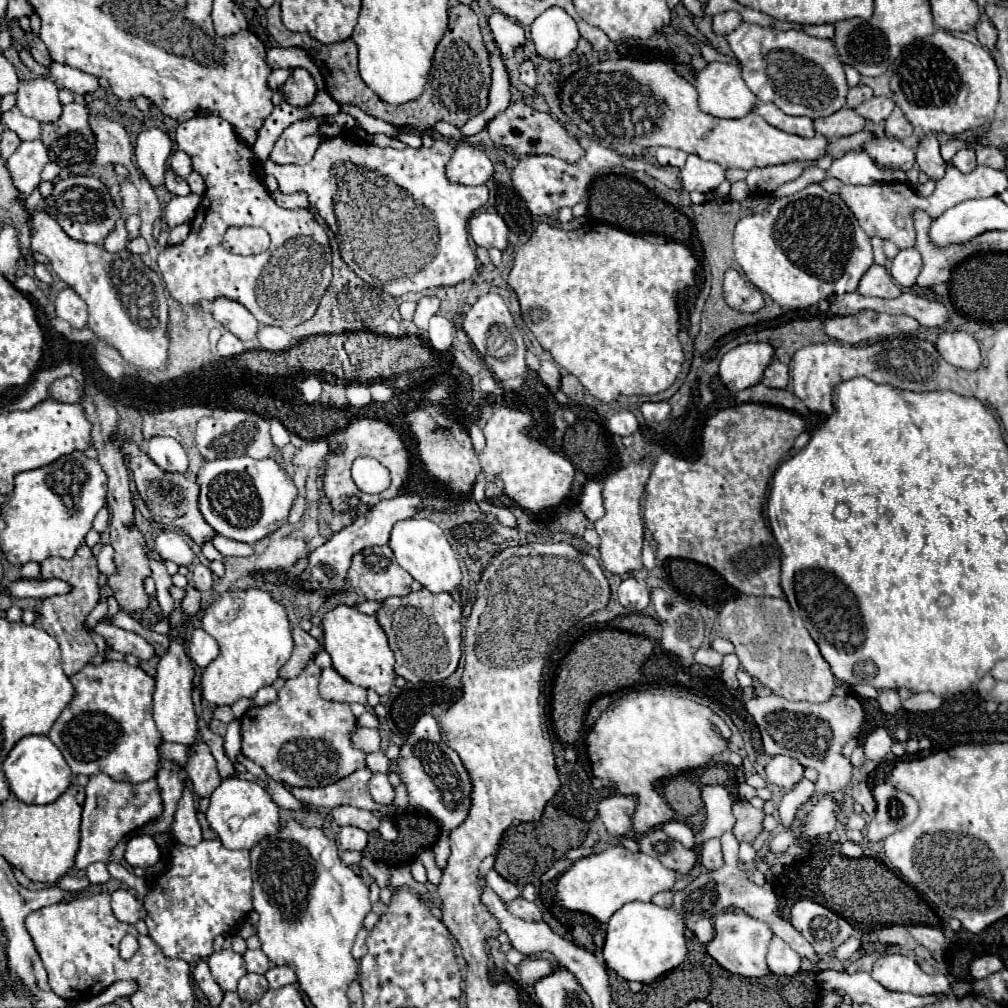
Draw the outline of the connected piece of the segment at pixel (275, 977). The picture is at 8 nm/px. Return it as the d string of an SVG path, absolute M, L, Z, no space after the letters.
M270 967L264 977L268 979L270 989L280 989L290 983L296 983L296 973L290 967Z

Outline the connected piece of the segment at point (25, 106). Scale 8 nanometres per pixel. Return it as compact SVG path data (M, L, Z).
M36 77L22 79L16 91L16 107L28 115L38 119L40 123L52 123L52 119L60 117L62 105L58 101L58 89L52 79Z

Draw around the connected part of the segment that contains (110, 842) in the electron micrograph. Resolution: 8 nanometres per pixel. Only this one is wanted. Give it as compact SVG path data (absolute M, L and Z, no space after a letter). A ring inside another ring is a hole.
M104 773L90 777L86 785L86 803L84 803L82 825L80 825L80 849L76 853L74 865L68 871L68 875L86 869L90 863L108 861L110 851L116 847L116 843L122 837L136 831L138 827L144 827L152 819L160 817L160 811L162 811L162 799L160 799L160 789L156 785L156 779L132 785L132 783L116 783Z

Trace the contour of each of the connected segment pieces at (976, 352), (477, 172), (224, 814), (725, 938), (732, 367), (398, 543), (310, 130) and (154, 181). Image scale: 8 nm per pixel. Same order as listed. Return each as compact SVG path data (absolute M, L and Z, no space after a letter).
M944 331L936 341L938 353L954 367L976 371L980 367L980 347L966 331Z
M468 143L456 145L456 151L448 161L448 177L454 183L482 185L490 179L492 171L494 167L492 161L486 157L486 153Z
M228 777L210 795L210 807L206 811L210 827L218 833L226 849L246 849L250 851L258 841L276 833L280 829L280 807L272 801L270 793L256 781L246 781L240 777Z
M726 911L714 919L714 933L716 935L706 945L706 951L720 967L724 967L726 971L734 975L748 977L748 979L764 977L770 973L766 965L766 951L772 939L772 931L766 923L760 923L758 919L752 919L750 915L742 911Z
M744 343L730 349L720 361L720 379L728 391L738 393L760 383L764 369L772 361L774 349L770 343Z
M410 517L398 521L390 533L390 549L394 551L394 557L400 563L400 567L406 569L428 591L454 593L460 587L460 579L462 579L460 565L444 531L434 521L424 517Z
M346 113L336 115L336 125L320 125L318 119L314 119L312 125L290 125L276 141L270 159L276 161L278 165L310 163L322 141L336 135L344 135L354 125L356 125L354 117Z
M146 129L136 139L136 161L152 187L164 185L166 161L172 153L172 141L162 129Z

